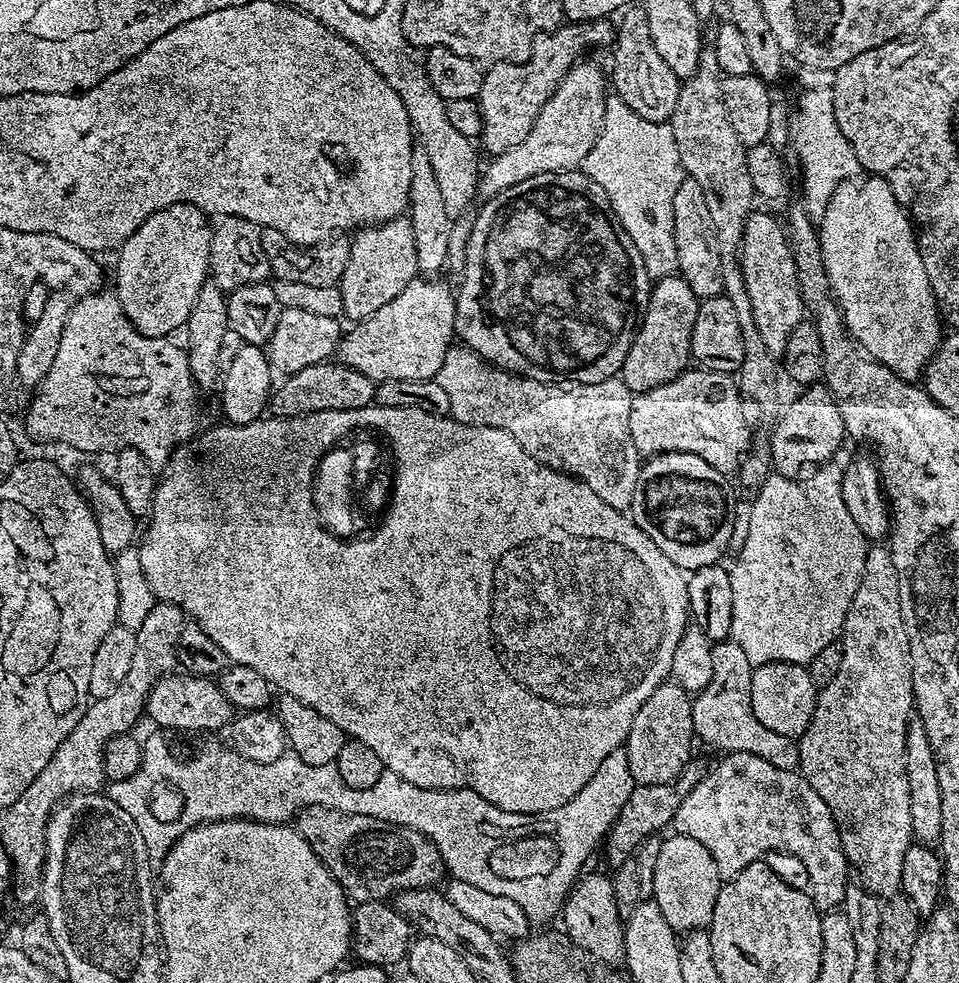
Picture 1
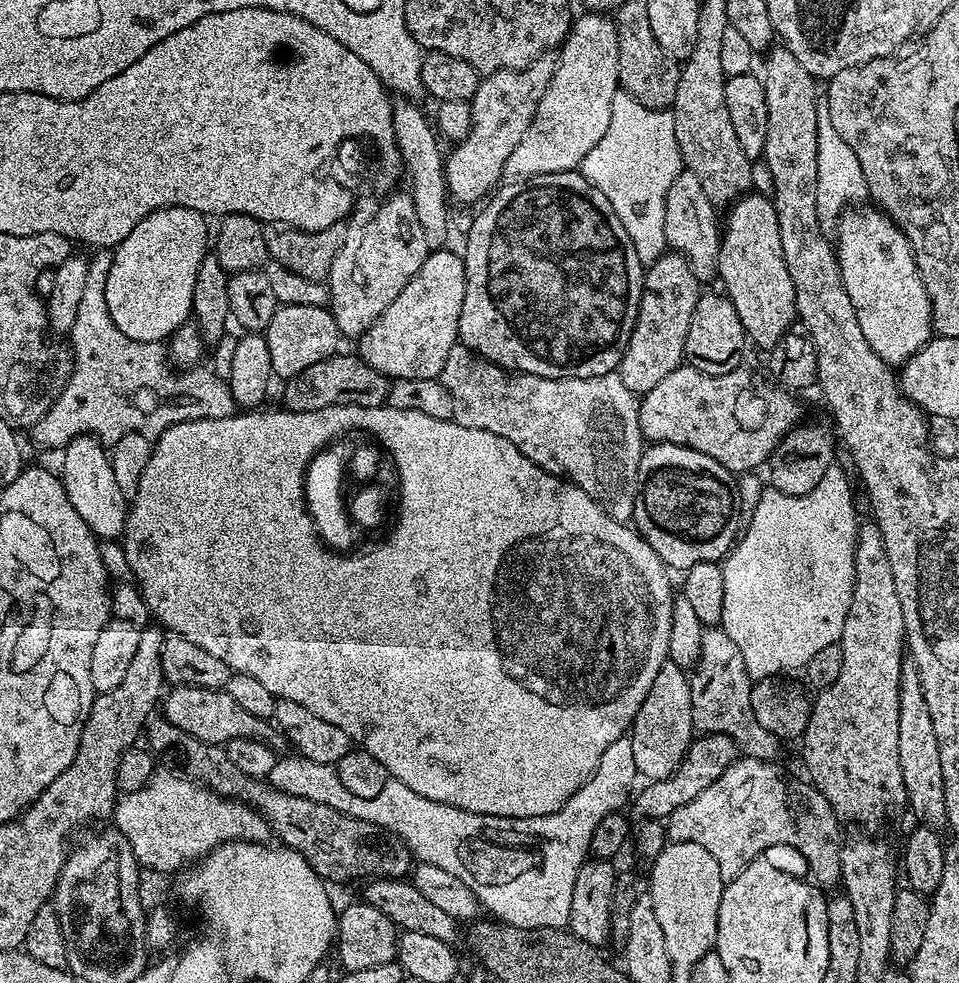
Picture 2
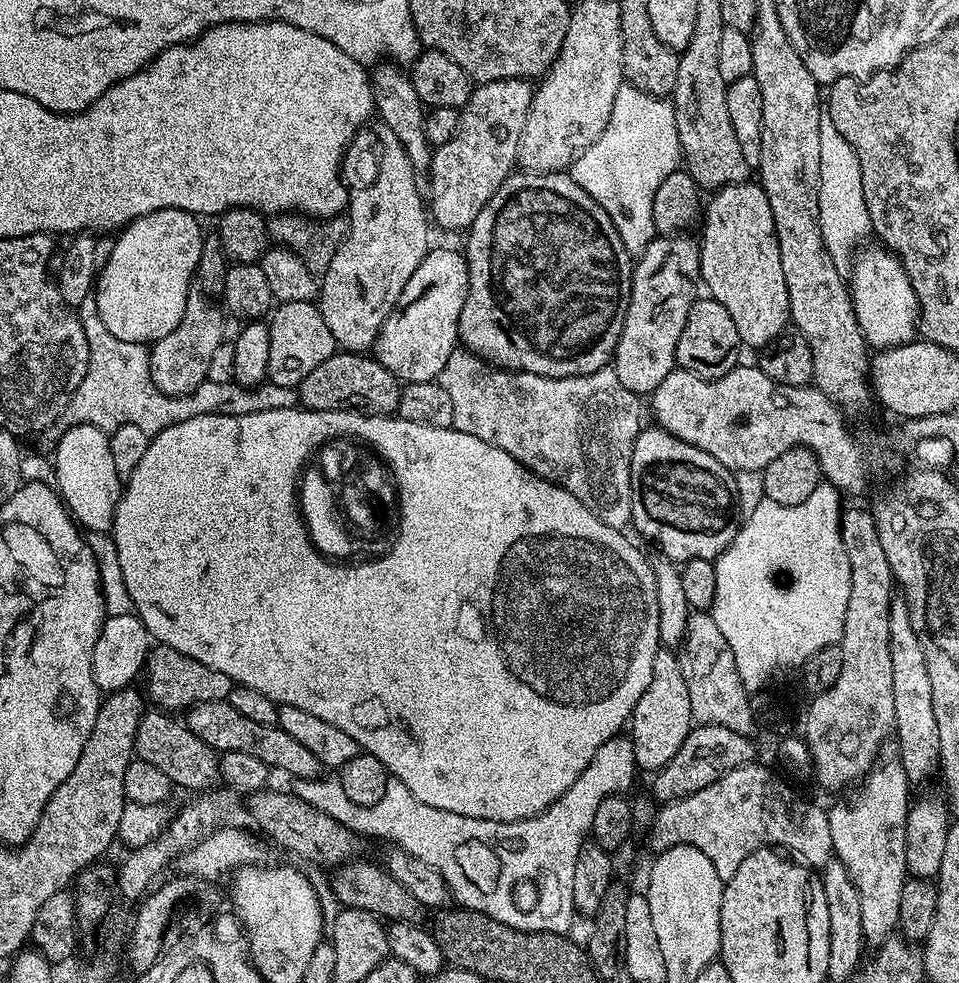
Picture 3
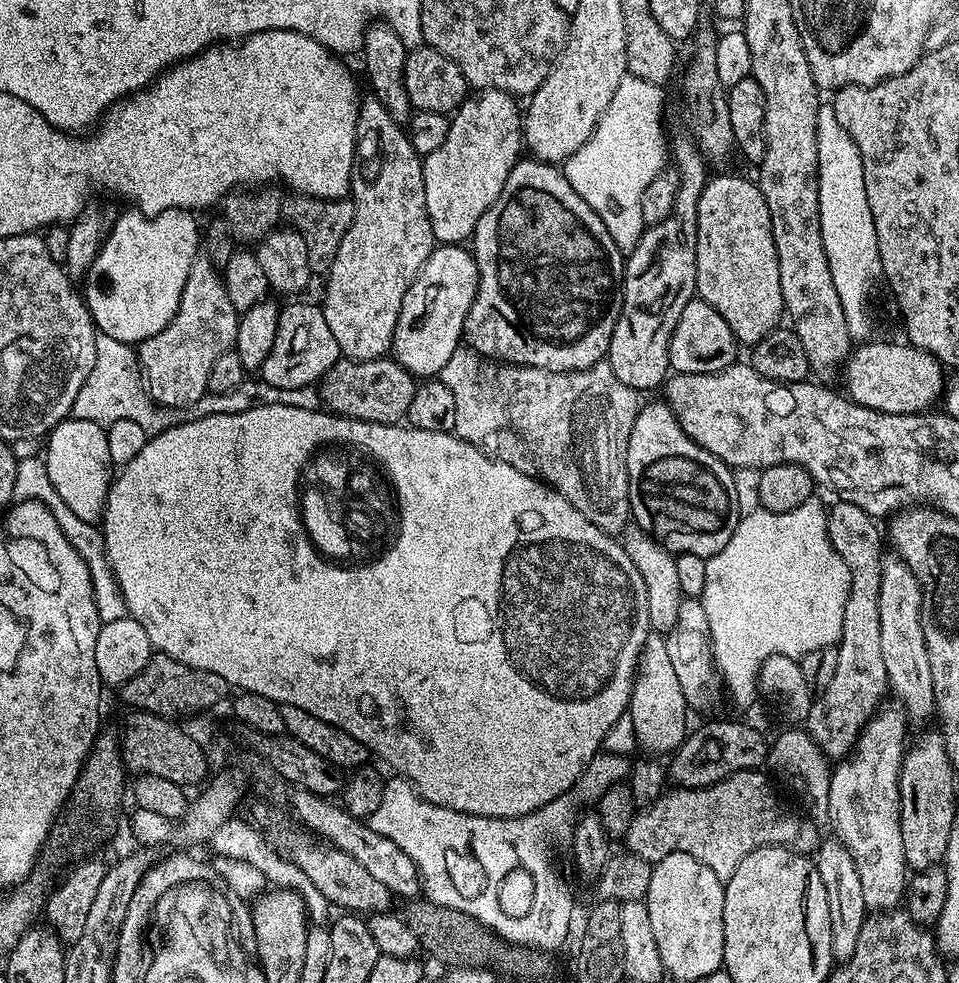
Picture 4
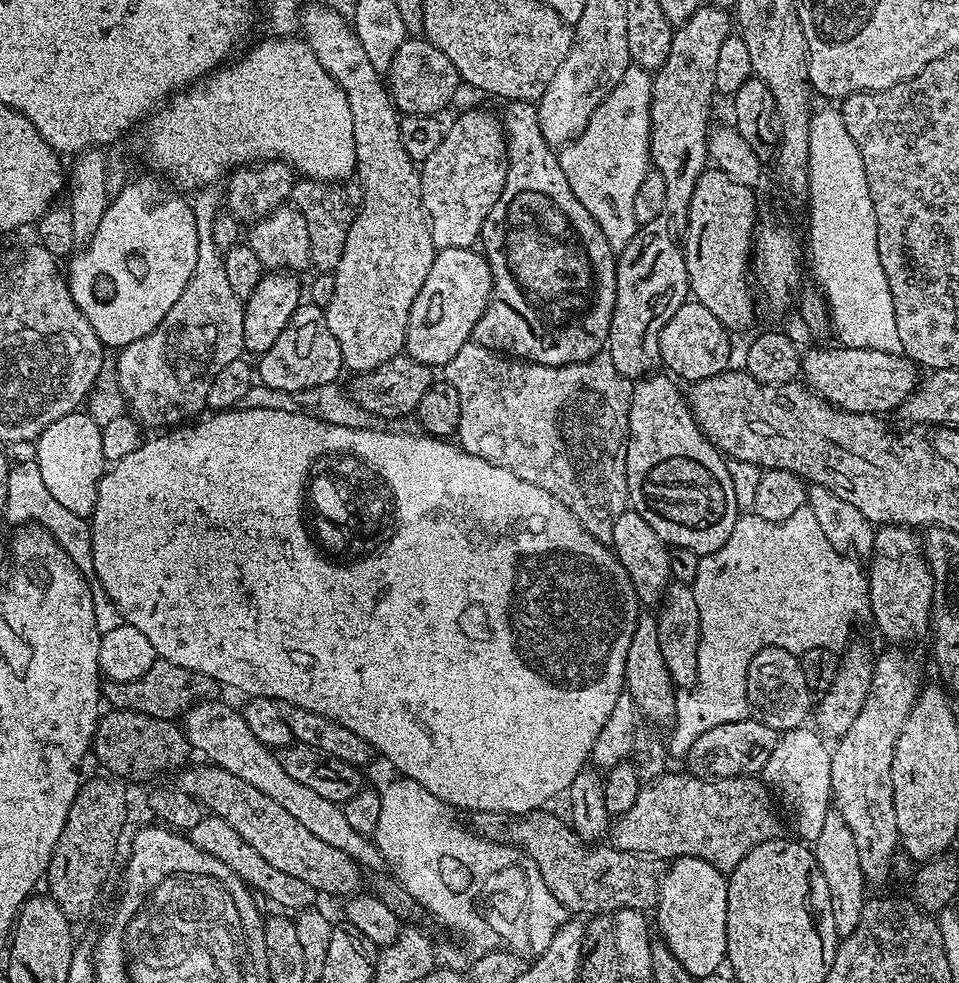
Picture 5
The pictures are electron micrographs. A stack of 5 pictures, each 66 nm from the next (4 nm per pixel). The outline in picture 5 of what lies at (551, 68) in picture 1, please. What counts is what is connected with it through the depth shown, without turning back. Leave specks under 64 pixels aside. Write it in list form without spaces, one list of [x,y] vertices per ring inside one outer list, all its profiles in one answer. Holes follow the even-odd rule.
[[[472,108],[469,112],[462,113],[452,125],[447,125],[438,150],[434,150],[434,154],[430,154],[430,158],[426,158],[419,165],[424,212],[428,216],[432,241],[438,250],[473,247],[480,240],[480,232],[490,210],[494,210],[494,202],[498,202],[502,194],[502,186],[506,186],[508,142],[505,125],[497,120],[480,108]]]

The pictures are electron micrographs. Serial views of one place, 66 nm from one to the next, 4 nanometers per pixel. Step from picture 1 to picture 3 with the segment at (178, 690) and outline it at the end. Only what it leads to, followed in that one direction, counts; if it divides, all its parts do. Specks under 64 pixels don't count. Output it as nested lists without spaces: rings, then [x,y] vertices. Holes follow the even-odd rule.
[[[227,700],[218,702],[202,702],[195,704],[193,708],[187,709],[186,723],[195,736],[202,738],[206,746],[213,748],[217,754],[226,752],[242,752],[244,754],[254,754],[270,770],[276,768],[286,775],[292,776],[296,780],[314,780],[321,775],[322,766],[306,746],[302,746],[286,730],[282,730],[275,724],[262,726],[262,722],[253,722],[252,719],[238,714],[234,706],[230,706]]]

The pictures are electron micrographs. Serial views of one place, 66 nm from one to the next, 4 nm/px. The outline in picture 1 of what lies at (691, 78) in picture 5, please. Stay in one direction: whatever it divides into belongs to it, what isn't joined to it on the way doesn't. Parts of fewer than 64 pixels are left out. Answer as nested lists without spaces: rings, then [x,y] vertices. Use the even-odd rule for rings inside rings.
[[[673,274],[664,276],[655,281],[652,286],[652,293],[648,295],[648,304],[644,308],[644,314],[640,318],[640,326],[636,329],[636,337],[630,346],[630,354],[626,354],[626,362],[618,373],[619,379],[623,380],[633,394],[654,390],[654,386],[662,386],[674,378],[678,378],[689,367],[692,347],[690,338],[694,330],[694,318],[698,318],[698,306],[700,300],[690,290],[690,286],[684,281],[683,276]]]

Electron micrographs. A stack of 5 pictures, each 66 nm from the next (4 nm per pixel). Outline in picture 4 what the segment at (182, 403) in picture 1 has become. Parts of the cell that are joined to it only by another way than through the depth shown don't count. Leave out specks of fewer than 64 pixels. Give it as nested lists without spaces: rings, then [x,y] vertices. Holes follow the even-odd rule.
[[[97,335],[97,358],[93,370],[74,399],[71,415],[78,420],[89,420],[95,424],[110,425],[119,420],[133,420],[149,434],[164,432],[174,424],[185,420],[197,420],[214,414],[238,414],[254,410],[258,406],[298,406],[302,410],[317,410],[321,407],[320,394],[315,387],[275,388],[262,378],[248,378],[233,390],[221,396],[205,394],[196,404],[187,408],[161,408],[150,399],[138,367],[138,352],[131,344],[118,342],[118,338]]]

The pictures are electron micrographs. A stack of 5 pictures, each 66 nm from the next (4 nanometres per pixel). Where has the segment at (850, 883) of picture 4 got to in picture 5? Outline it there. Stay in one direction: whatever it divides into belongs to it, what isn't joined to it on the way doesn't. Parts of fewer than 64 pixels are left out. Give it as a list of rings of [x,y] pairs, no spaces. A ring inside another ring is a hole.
[[[829,808],[822,830],[814,842],[816,861],[822,870],[822,878],[826,878],[826,887],[830,889],[830,910],[834,913],[834,930],[837,937],[850,935],[858,926],[866,901],[866,881],[862,874],[862,862],[858,862],[858,846],[854,843],[854,834],[850,834],[850,826],[835,808]]]

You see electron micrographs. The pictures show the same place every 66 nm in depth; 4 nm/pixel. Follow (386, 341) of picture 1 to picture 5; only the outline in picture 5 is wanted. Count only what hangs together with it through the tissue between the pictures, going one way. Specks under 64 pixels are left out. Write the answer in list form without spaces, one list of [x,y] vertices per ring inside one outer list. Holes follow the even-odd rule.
[[[475,247],[439,249],[430,266],[430,274],[426,274],[426,282],[422,282],[422,290],[418,290],[418,298],[414,298],[414,306],[410,306],[404,352],[433,370],[443,369],[450,362],[450,358],[454,358],[454,354],[458,354],[458,350],[462,350],[462,346],[472,340],[474,326],[478,318],[482,318],[491,298],[492,271],[487,256]]]

